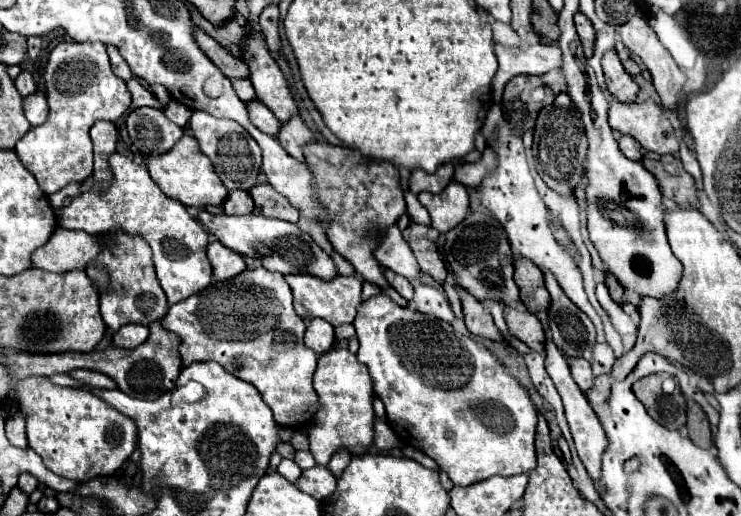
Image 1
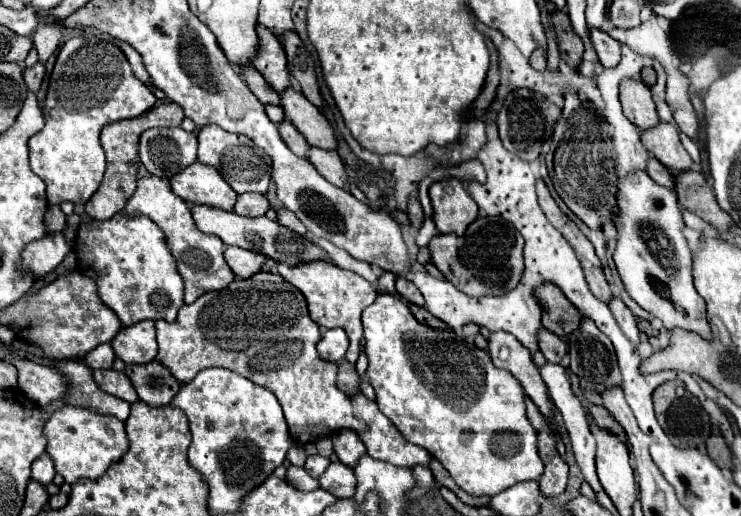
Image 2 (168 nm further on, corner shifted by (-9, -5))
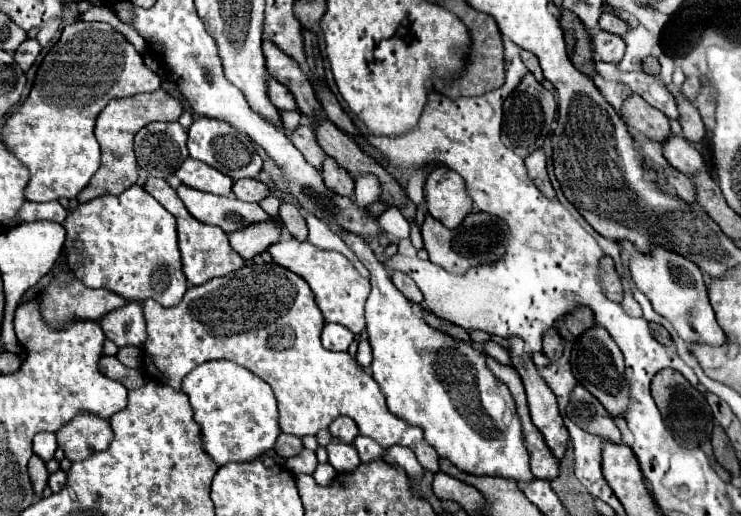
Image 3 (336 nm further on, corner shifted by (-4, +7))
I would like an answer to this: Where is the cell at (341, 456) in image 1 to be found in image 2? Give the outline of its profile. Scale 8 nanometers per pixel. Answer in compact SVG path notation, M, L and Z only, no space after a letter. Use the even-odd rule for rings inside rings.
M340 430L332 434L332 440L334 440L334 452L348 466L356 466L358 458L366 454L366 446L358 438L358 434L352 430Z

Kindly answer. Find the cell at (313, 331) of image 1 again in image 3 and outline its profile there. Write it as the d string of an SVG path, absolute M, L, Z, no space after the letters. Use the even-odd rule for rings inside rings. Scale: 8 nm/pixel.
M327 322L325 328L323 328L323 334L321 334L321 342L327 350L339 350L339 352L345 352L349 348L349 344L353 342L353 334L345 328L345 326L339 326L335 322Z

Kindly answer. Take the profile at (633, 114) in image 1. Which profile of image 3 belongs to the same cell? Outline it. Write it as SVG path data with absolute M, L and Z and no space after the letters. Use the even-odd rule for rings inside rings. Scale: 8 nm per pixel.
M669 136L663 142L663 156L667 158L667 162L677 168L679 172L693 176L695 172L699 172L703 168L703 158L701 154L695 150L695 146L691 142L687 142L681 136Z

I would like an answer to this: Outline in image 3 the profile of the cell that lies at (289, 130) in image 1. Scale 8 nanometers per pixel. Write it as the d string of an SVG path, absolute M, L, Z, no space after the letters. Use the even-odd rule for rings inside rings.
M325 156L321 172L323 172L325 184L333 192L337 192L337 194L349 194L349 196L353 194L353 176L345 168L341 168L331 156Z

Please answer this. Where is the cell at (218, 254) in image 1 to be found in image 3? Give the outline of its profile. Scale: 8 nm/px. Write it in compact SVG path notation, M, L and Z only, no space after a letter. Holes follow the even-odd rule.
M253 224L253 228L243 228L239 232L229 234L229 244L243 260L253 260L273 242L277 242L279 234L281 226L277 224Z

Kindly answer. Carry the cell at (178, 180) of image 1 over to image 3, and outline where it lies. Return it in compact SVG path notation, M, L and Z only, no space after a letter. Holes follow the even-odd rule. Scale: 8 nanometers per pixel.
M187 158L183 162L183 166L175 172L175 176L185 186L191 186L191 188L203 190L203 192L211 192L211 194L219 194L219 196L229 196L231 186L233 186L233 180L229 176L221 174L213 166L199 162L195 158Z

